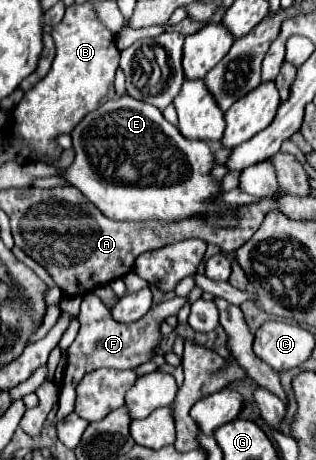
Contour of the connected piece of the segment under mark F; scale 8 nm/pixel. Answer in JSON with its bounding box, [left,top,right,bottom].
[56,293,184,422]

